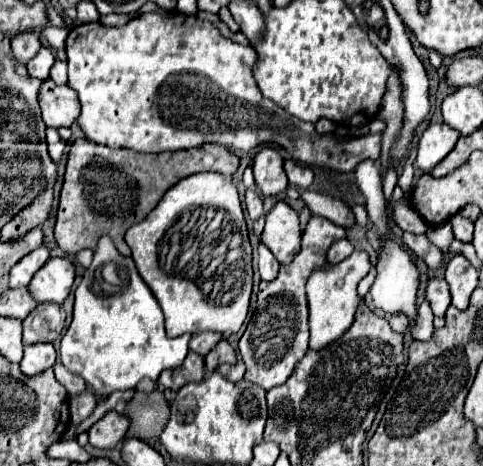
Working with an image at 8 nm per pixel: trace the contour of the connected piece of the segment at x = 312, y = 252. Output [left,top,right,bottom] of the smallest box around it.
[238,215,346,391]

